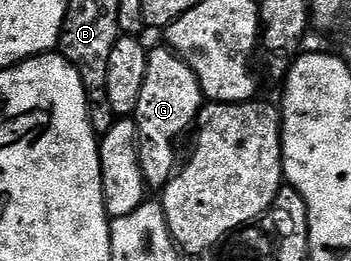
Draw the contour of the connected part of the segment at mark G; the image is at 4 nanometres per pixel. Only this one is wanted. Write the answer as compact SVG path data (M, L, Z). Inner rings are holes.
M155 47L149 49L147 59L147 75L143 75L143 91L139 91L139 103L135 120L137 122L137 154L139 167L143 171L143 179L150 190L164 190L165 184L170 181L179 168L177 161L177 136L194 128L195 122L203 108L203 98L199 79L195 79L195 71L183 63L183 59L168 47Z

